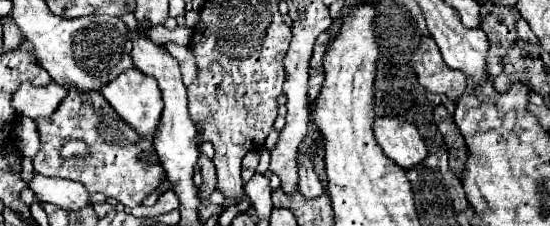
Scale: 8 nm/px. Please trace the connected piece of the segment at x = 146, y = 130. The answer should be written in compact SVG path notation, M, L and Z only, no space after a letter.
M135 67L129 71L123 71L117 79L113 79L109 85L105 85L101 89L101 95L107 99L107 103L117 111L117 115L131 127L137 131L139 135L139 147L141 153L139 157L143 159L151 159L155 157L155 137L157 137L157 129L159 129L159 121L161 121L161 113L163 113L163 99L161 99L161 91L157 87L157 81L149 79L149 75L141 75L141 71L137 71Z

